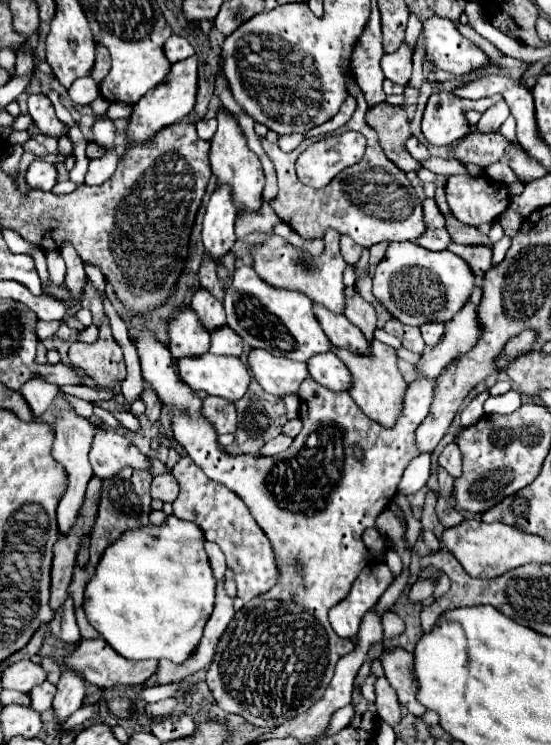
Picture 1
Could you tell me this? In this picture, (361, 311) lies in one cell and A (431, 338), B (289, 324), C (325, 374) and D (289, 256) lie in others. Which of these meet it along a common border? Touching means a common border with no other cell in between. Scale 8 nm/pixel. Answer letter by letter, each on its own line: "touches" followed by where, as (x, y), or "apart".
A: apart
B: apart
C: apart
D: touches (345, 301)

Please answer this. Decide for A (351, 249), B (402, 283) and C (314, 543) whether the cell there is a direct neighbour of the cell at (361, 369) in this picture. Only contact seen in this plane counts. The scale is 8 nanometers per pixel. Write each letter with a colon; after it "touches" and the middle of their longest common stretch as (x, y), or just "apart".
A: apart
B: apart
C: touches (374, 420)

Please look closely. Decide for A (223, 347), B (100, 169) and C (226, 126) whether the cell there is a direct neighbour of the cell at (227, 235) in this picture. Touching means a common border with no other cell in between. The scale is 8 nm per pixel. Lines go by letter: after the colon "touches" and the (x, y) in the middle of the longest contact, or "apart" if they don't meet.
A: apart
B: apart
C: touches (230, 195)

